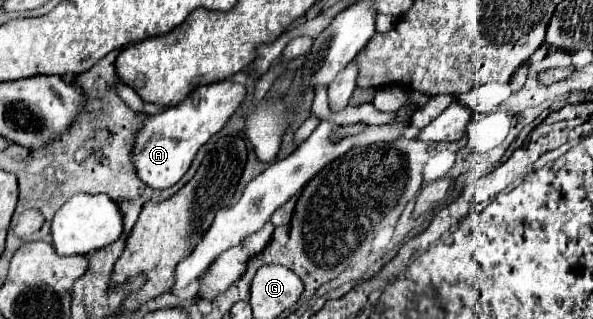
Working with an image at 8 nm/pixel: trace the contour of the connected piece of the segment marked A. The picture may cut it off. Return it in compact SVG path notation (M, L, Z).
M221 80L217 84L207 84L205 88L193 90L181 104L163 110L161 114L149 116L141 126L141 132L135 138L133 162L139 178L151 188L169 188L173 186L193 162L197 150L223 128L223 124L237 110L245 98L245 86Z

